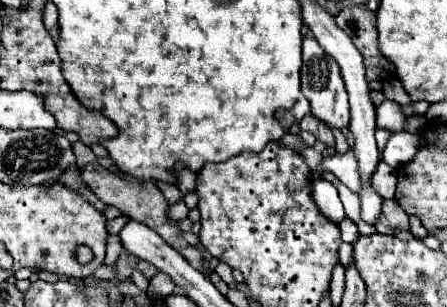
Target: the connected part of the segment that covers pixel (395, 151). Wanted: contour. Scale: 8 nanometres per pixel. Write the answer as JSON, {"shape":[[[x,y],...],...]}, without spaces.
{"shape":[[[395,132],[395,134],[387,140],[387,146],[385,146],[381,158],[383,158],[389,166],[397,168],[397,166],[409,162],[409,160],[415,156],[415,152],[419,150],[419,146],[421,146],[421,136],[419,136],[419,134]]]}

